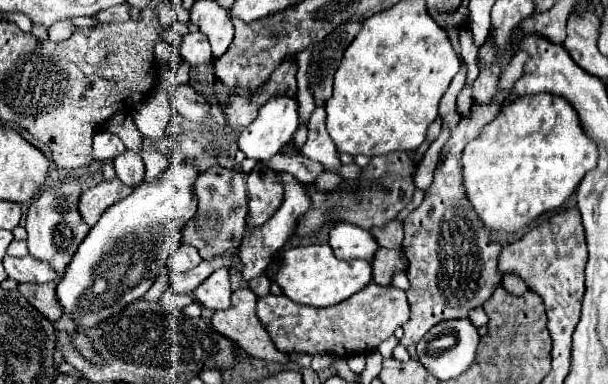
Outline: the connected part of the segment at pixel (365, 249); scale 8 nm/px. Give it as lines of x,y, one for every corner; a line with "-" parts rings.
339,222
333,226
329,234
329,246
333,248
333,254
339,260
361,258
367,262
375,256
375,250
379,248
375,238
367,230
351,226
347,222

